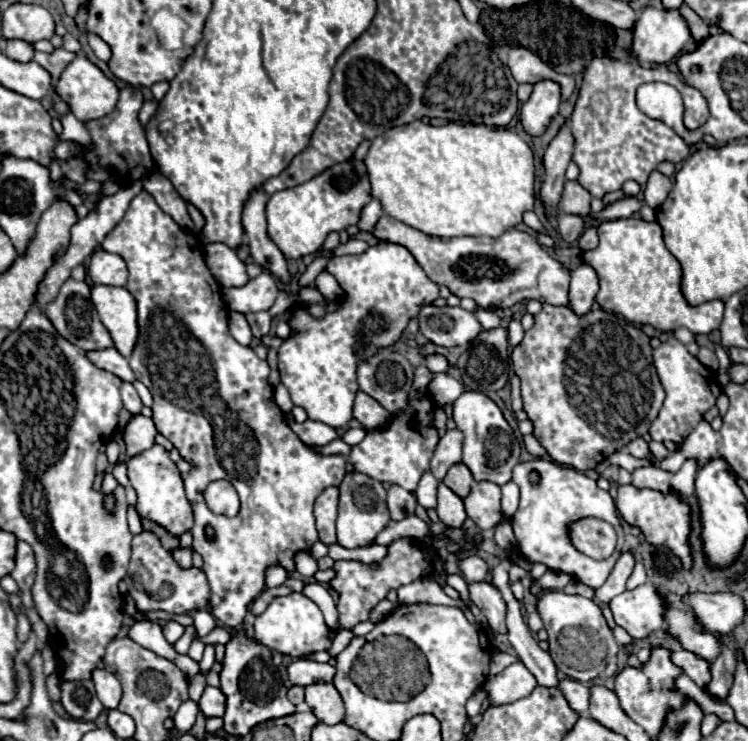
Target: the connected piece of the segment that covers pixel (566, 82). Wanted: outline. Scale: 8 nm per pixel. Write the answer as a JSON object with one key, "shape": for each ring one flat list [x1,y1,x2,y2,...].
{"shape":[[514,46,510,50,510,60,508,60,508,66,510,66,510,72,514,76,514,80,520,84,520,82,530,82,530,84,536,84,544,78,550,78,550,80,556,80,560,82,562,86,562,100,566,100,572,92,574,92,574,78,572,76,566,76,566,74,560,74,556,70,552,70,546,62,542,62,534,52,530,52,528,48,522,48,522,46]]}

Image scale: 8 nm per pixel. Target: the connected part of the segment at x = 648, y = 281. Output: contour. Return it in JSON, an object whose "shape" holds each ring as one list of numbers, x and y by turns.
{"shape":[[620,218,602,222,598,226,598,234,598,248,582,252,582,256,600,278,596,302,602,310,622,314,626,320,636,324,652,324,660,332,672,332,678,326,686,326,694,334,710,334,718,330,724,314,724,300,710,300,700,306,690,306,686,302,682,294,680,262,664,246,658,222]]}

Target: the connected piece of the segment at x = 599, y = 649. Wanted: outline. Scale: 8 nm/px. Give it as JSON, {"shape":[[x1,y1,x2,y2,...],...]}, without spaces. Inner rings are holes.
{"shape":[[546,590,536,600,536,612,540,614,544,629,548,633,550,656,552,660,558,660,560,672,564,672,572,680,588,682,606,668,606,642,610,636,610,628,600,606,594,600,578,594,564,594,560,590],[590,636,596,636,596,648,594,642,590,642]]}

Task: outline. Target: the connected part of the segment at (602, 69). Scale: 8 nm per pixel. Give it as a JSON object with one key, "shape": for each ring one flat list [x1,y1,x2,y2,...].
{"shape":[[594,58,584,74,584,86,572,114,570,132,574,136,574,154,572,160,580,168,578,182,594,196,604,198,608,192,622,188,626,180,636,180,640,186,646,184,650,172,660,162,678,164,690,156,690,146,666,124,660,120,648,118,636,106,636,90,646,82,660,80,672,84,684,98,684,104,702,104,706,100,696,88,684,84,674,72,664,68,642,68,638,64,626,62,604,62]]}

